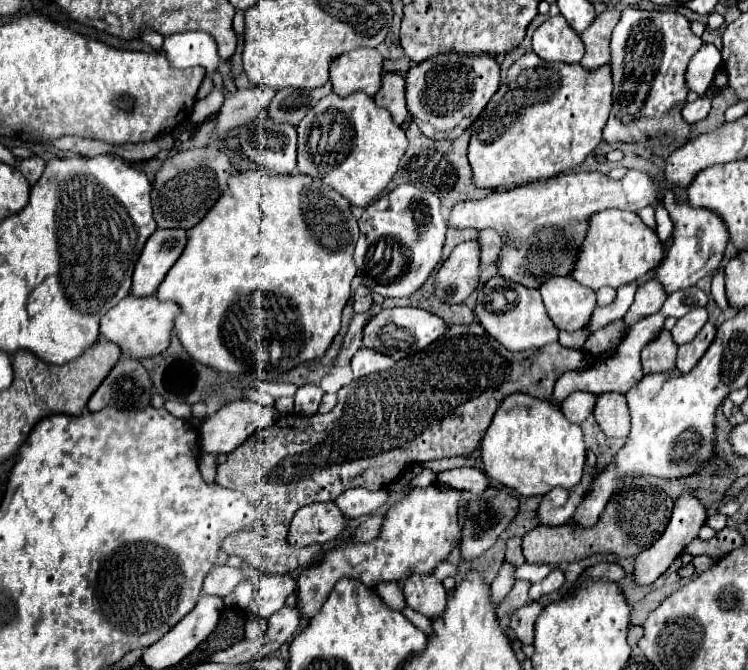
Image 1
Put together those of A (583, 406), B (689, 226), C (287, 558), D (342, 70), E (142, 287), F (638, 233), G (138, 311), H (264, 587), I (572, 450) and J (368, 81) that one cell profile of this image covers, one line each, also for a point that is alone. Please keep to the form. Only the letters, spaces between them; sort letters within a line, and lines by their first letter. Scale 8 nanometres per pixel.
A
B
C
D J
E
F
G
H
I

